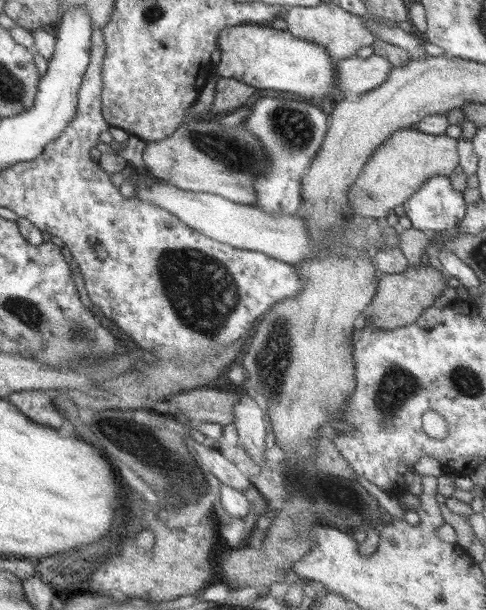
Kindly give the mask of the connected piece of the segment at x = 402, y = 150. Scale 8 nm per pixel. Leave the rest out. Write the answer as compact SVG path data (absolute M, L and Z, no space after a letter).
M412 128L400 129L376 149L367 167L356 183L349 188L348 196L353 217L367 219L387 218L394 208L419 191L431 177L447 176L460 165L459 141L447 134L428 134Z

